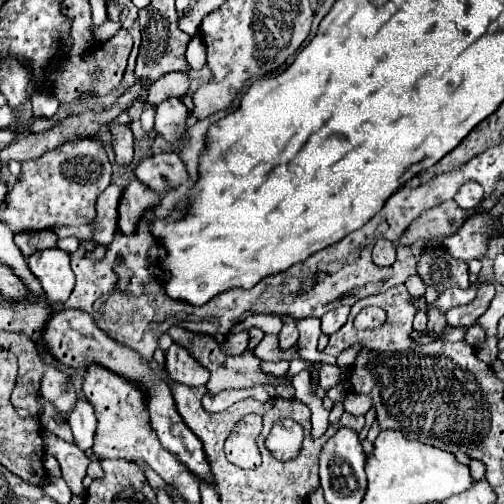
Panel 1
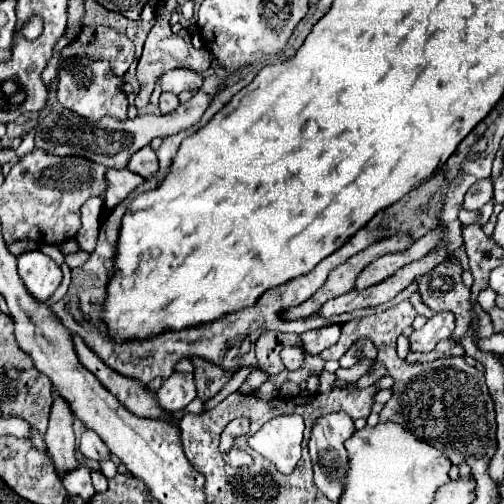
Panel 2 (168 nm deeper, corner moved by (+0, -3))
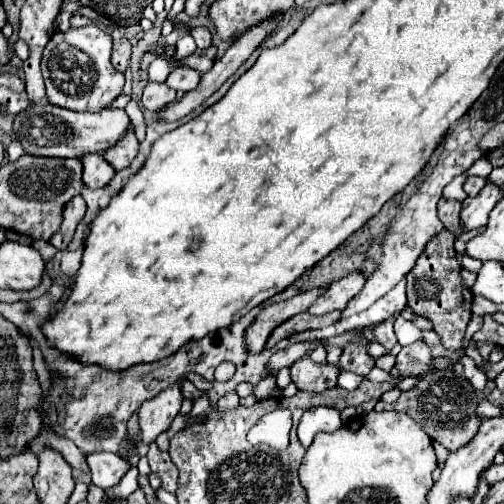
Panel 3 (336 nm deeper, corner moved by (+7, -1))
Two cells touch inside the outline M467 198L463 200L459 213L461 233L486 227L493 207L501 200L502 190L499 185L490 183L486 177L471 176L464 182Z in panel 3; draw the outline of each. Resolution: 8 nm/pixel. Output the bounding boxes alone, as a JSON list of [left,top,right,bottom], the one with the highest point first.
[[464,176,488,197],[459,182,502,233]]

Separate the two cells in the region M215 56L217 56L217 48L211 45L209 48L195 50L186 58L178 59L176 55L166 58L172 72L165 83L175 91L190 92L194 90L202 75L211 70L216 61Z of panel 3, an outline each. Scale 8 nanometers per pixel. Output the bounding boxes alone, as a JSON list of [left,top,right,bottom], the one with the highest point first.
[[166,45,217,75],[165,66,201,92]]

